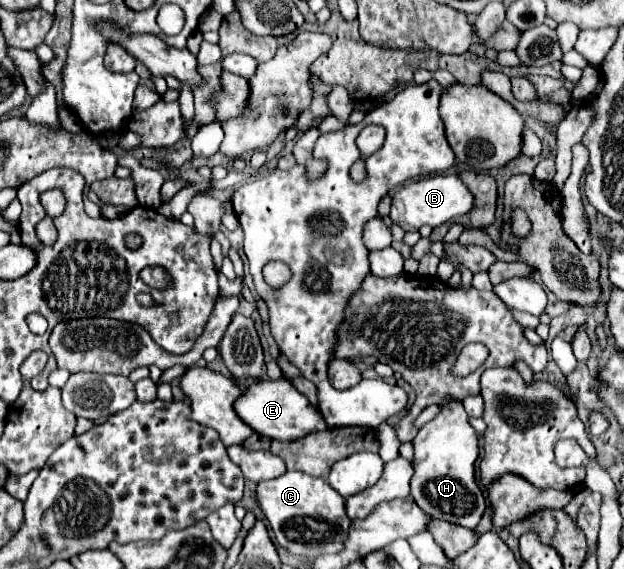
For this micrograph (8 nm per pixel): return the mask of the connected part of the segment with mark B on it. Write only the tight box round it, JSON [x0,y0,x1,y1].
[389,174,473,232]

